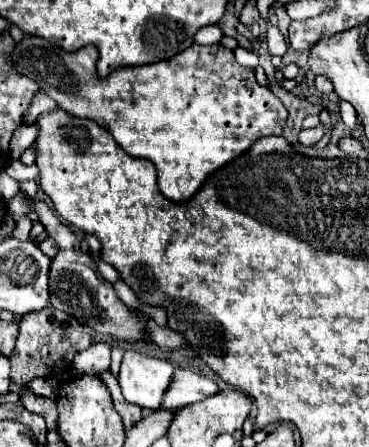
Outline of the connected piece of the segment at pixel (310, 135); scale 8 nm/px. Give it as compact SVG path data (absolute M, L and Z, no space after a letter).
M319 124L317 128L311 128L311 130L301 130L299 136L297 136L299 144L303 144L303 146L313 146L313 144L317 144L321 138L323 138L323 126L321 126L321 124Z

